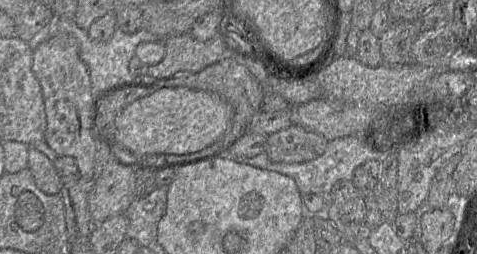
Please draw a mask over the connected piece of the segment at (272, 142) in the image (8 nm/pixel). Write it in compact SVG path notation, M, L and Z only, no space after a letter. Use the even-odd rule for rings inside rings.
M292 124L267 136L264 152L279 163L303 163L321 156L328 140L300 125Z

